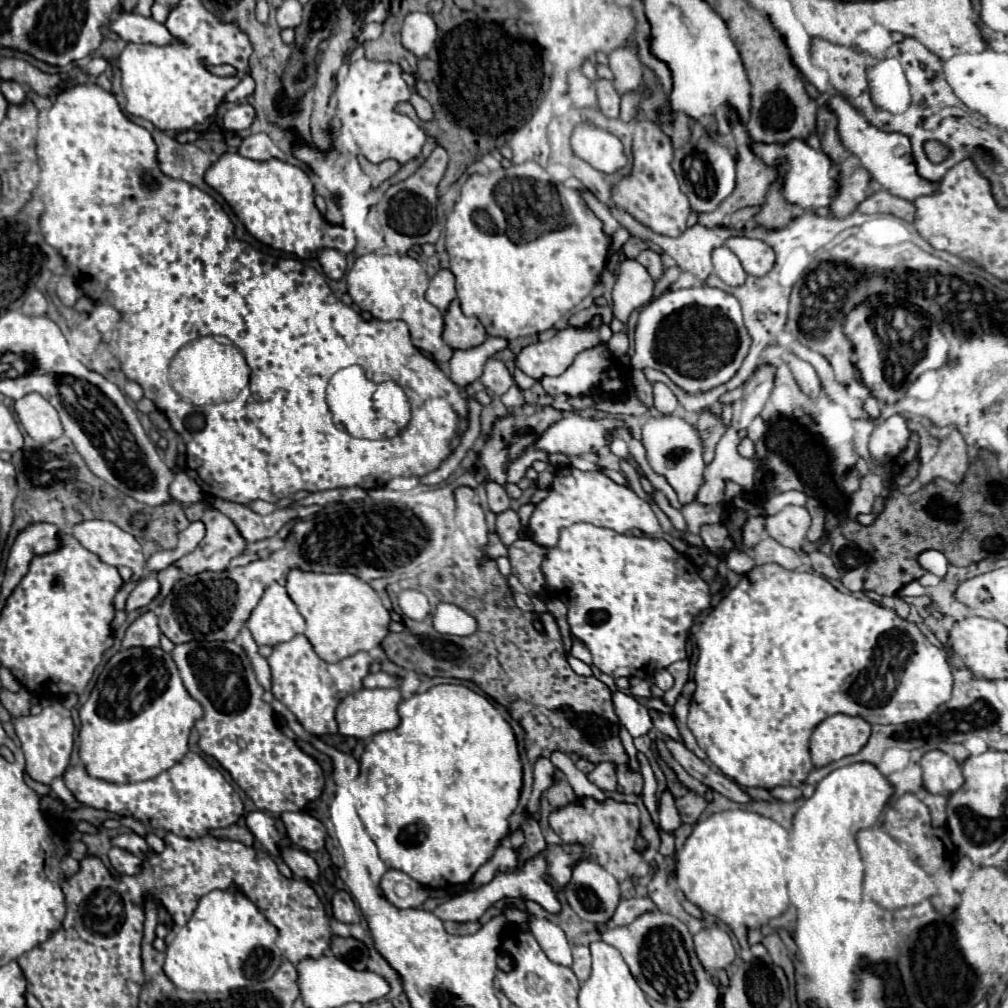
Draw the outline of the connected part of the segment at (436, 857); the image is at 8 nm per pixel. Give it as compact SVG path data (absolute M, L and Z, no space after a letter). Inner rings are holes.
M437 685L437 687L431 687L425 693L419 693L419 695L413 695L411 699L401 701L397 711L399 711L399 717L401 717L399 727L393 729L393 731L377 733L365 745L365 751L363 751L363 755L359 760L359 775L353 781L338 787L336 797L329 807L329 819L332 823L324 824L326 831L328 831L327 834L331 833L333 838L337 839L344 858L343 868L346 872L345 863L347 863L347 857L345 855L347 853L345 853L345 847L357 859L357 848L361 847L363 835L367 835L377 845L379 857L389 869L405 871L409 877L417 879L425 887L445 887L445 885L467 883L467 881L471 881L473 873L483 863L489 861L489 857L493 855L497 845L509 835L509 815L517 807L519 793L521 793L521 781L523 781L523 771L521 771L521 759L519 759L519 751L517 751L515 733L513 733L511 725L503 719L503 715L483 695L477 695L475 691L467 689L465 685Z

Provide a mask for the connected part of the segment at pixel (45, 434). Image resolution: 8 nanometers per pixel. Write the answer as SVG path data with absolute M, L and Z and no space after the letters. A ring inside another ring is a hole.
M29 393L15 401L15 413L23 423L25 431L37 443L49 443L61 437L61 421L55 407L37 393Z

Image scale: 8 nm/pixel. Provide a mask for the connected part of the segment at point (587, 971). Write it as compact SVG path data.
M585 945L573 947L573 967L571 969L573 969L575 977L581 983L591 975L591 953L589 953L589 947L585 947Z

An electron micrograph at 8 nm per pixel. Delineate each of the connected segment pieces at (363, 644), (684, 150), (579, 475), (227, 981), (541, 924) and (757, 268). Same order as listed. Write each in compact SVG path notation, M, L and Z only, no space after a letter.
M291 569L285 589L305 617L305 631L301 635L309 639L317 655L327 663L337 663L357 651L371 651L373 647L379 647L389 633L389 611L383 607L379 595L355 575Z
M677 113L671 119L671 141L673 141L673 171L679 179L681 191L687 195L695 213L713 211L725 197L735 189L735 159L721 145L717 135L709 135L707 127L697 123L685 113Z
M559 467L555 471L555 479L549 487L547 499L535 505L535 511L529 521L531 539L541 547L555 547L559 539L559 531L573 523L593 523L597 527L607 527L617 533L625 533L629 529L641 529L643 533L659 533L661 525L651 509L651 505L637 497L627 485L617 485L609 477L599 471L579 471L573 467Z
M237 885L215 889L199 899L193 917L167 947L163 971L175 987L195 993L231 991L267 981L283 961L275 945L277 935L277 927L267 921L263 911Z
M531 917L529 925L531 925L531 931L533 931L533 937L537 939L537 943L541 945L541 949L545 951L545 955L553 963L569 967L571 965L569 963L569 959L571 959L571 947L567 943L565 933L557 925L553 925L551 921L547 921L547 919Z
M729 237L725 245L739 257L743 269L749 275L763 277L771 271L775 265L775 251L759 241L759 239L749 239L749 237Z

